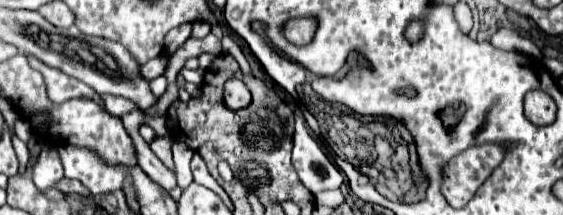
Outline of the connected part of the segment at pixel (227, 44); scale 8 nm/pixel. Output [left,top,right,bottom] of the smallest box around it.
[221,34,252,76]

